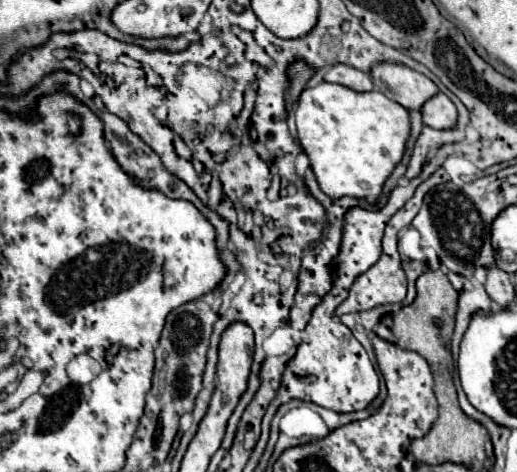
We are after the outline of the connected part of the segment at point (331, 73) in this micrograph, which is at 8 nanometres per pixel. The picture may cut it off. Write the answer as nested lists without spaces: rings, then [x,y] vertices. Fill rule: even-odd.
[[[333,65],[325,71],[325,81],[331,81],[331,83],[339,83],[339,85],[345,85],[353,91],[373,91],[373,81],[367,73],[359,71],[359,69],[353,69],[349,65]]]

